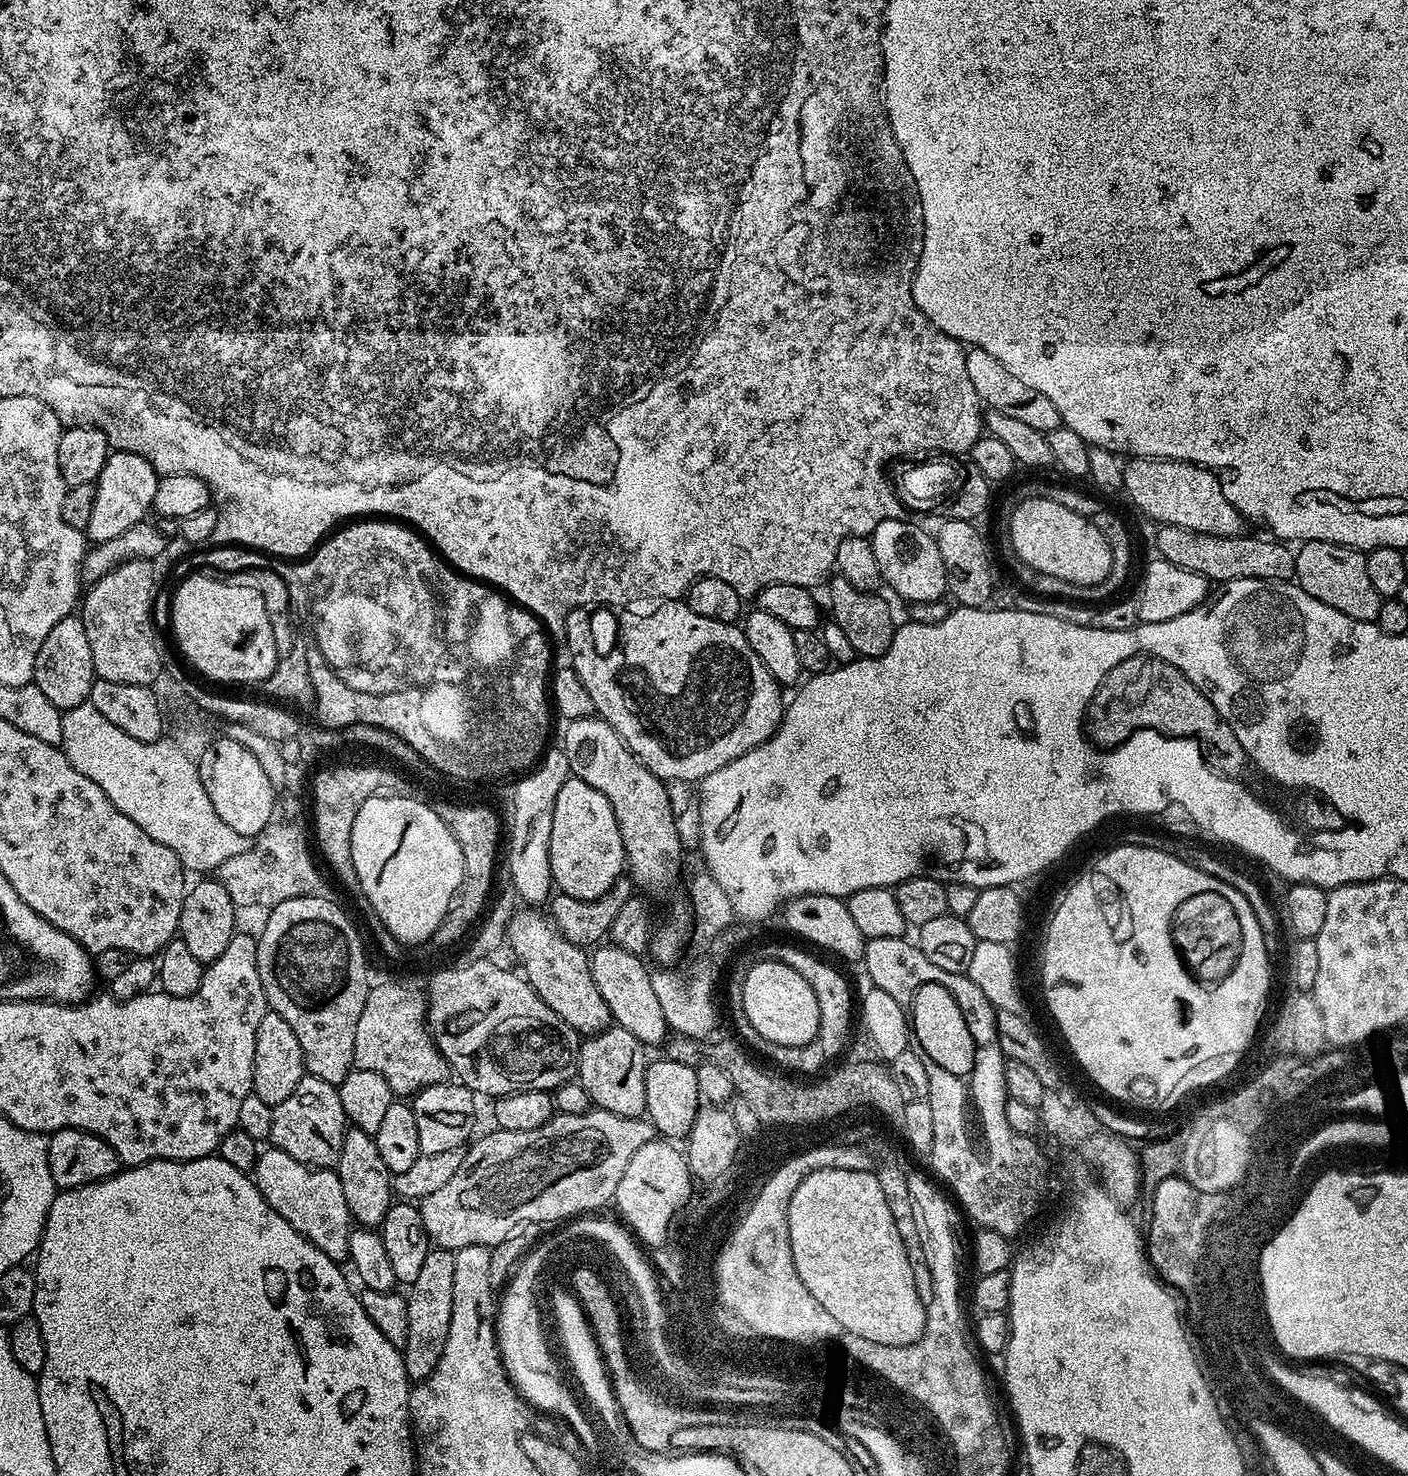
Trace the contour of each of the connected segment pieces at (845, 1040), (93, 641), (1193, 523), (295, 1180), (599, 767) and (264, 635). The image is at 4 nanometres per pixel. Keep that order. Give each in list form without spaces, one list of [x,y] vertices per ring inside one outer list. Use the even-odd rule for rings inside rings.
[[[776,942],[774,944],[766,944],[762,947],[754,946],[750,950],[740,953],[738,958],[733,960],[730,966],[730,978],[728,980],[728,1006],[738,1032],[736,1034],[751,1051],[758,1048],[769,1049],[771,1047],[769,1040],[762,1038],[758,1034],[758,1030],[749,1024],[749,1019],[746,1018],[744,1003],[742,1002],[742,989],[744,988],[746,974],[757,965],[758,960],[782,961],[784,965],[790,965],[798,974],[802,974],[802,978],[810,983],[810,988],[813,990],[814,998],[817,999],[819,1006],[820,1034],[818,1038],[824,1043],[823,1057],[828,1060],[834,1057],[834,1059],[837,1059],[843,1055],[851,1039],[850,1028],[852,1026],[852,1020],[854,1024],[852,990],[845,976],[838,969],[814,956],[816,954],[813,951],[803,947],[800,948],[792,944],[781,945]]]
[[[134,560],[126,561],[118,565],[116,568],[111,569],[105,576],[96,580],[91,585],[92,589],[85,591],[82,596],[82,619],[86,626],[86,638],[90,641],[90,654],[94,657],[94,670],[97,677],[106,682],[126,682],[130,686],[142,686],[143,684],[152,686],[155,685],[155,680],[159,678],[160,671],[164,668],[164,656],[160,653],[160,640],[156,637],[156,624],[152,621],[152,599],[156,596],[156,586],[158,580],[151,570],[150,560]]]
[[[1132,458],[1122,468],[1122,492],[1144,516],[1157,520],[1157,525],[1185,527],[1202,534],[1239,536],[1245,531],[1246,521],[1224,493],[1225,485],[1211,468],[1188,464],[1184,460]]]
[[[265,1147],[256,1157],[254,1179],[256,1188],[266,1198],[268,1205],[298,1234],[302,1234],[326,1258],[337,1262],[348,1260],[350,1250],[350,1234],[354,1221],[346,1206],[346,1194],[342,1191],[342,1182],[338,1174],[331,1168],[312,1168],[308,1164],[298,1162],[298,1158],[290,1158],[286,1150]]]
[[[593,714],[586,718],[569,720],[563,725],[564,744],[562,750],[566,754],[568,771],[573,777],[586,786],[594,786],[598,794],[606,794],[610,806],[614,810],[614,818],[618,822],[618,830],[622,834],[622,846],[626,861],[626,872],[637,889],[645,888],[648,892],[660,892],[668,888],[680,876],[680,867],[684,864],[684,844],[680,841],[680,832],[676,829],[678,818],[670,810],[668,785],[649,770],[645,764],[624,744],[619,734]]]
[[[189,575],[181,579],[181,584],[176,588],[176,597],[172,600],[172,628],[176,631],[176,640],[180,643],[185,658],[202,675],[209,676],[212,680],[221,680],[224,684],[259,685],[274,670],[278,659],[274,630],[270,630],[270,618],[266,614],[262,594],[245,584],[227,584],[227,579],[206,575],[208,576]]]

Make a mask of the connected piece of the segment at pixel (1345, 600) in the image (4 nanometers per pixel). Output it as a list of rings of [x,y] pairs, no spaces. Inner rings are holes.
[[[1305,540],[1295,549],[1295,557],[1295,583],[1306,590],[1310,598],[1318,598],[1318,602],[1326,602],[1326,606],[1334,606],[1334,610],[1342,610],[1342,614],[1355,620],[1375,622],[1382,598],[1378,590],[1370,586],[1365,553],[1358,548],[1347,548],[1334,542]]]

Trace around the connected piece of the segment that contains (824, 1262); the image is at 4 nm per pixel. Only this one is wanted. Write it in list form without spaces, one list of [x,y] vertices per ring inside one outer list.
[[[820,1169],[809,1173],[801,1179],[801,1184],[790,1198],[788,1226],[790,1250],[793,1251],[794,1268],[798,1272],[798,1277],[802,1280],[803,1286],[806,1286],[806,1290],[810,1290],[814,1298],[822,1301],[822,1307],[828,1308],[830,1315],[836,1316],[836,1321],[840,1323],[840,1328],[844,1332],[858,1334],[858,1338],[866,1338],[882,1346],[913,1344],[920,1337],[928,1317],[926,1303],[918,1296],[918,1289],[915,1286],[916,1275],[914,1270],[910,1270],[910,1258],[906,1254],[906,1246],[902,1242],[898,1226],[894,1226],[894,1214],[890,1214],[890,1206],[886,1206],[886,1194],[882,1194],[882,1186],[879,1185],[879,1178],[875,1171]]]

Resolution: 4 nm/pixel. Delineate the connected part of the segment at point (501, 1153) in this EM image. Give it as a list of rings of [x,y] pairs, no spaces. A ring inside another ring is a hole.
[[[598,1107],[582,1114],[553,1115],[538,1130],[492,1130],[489,1136],[482,1137],[480,1141],[477,1139],[464,1152],[460,1168],[454,1170],[454,1178],[450,1178],[446,1186],[419,1201],[418,1207],[428,1231],[428,1239],[433,1245],[449,1250],[471,1244],[495,1246],[521,1226],[528,1226],[524,1224],[552,1224],[555,1220],[568,1222],[581,1214],[595,1213],[595,1208],[613,1199],[618,1182],[634,1152],[655,1139],[655,1136],[655,1128],[647,1119],[619,1116]]]

